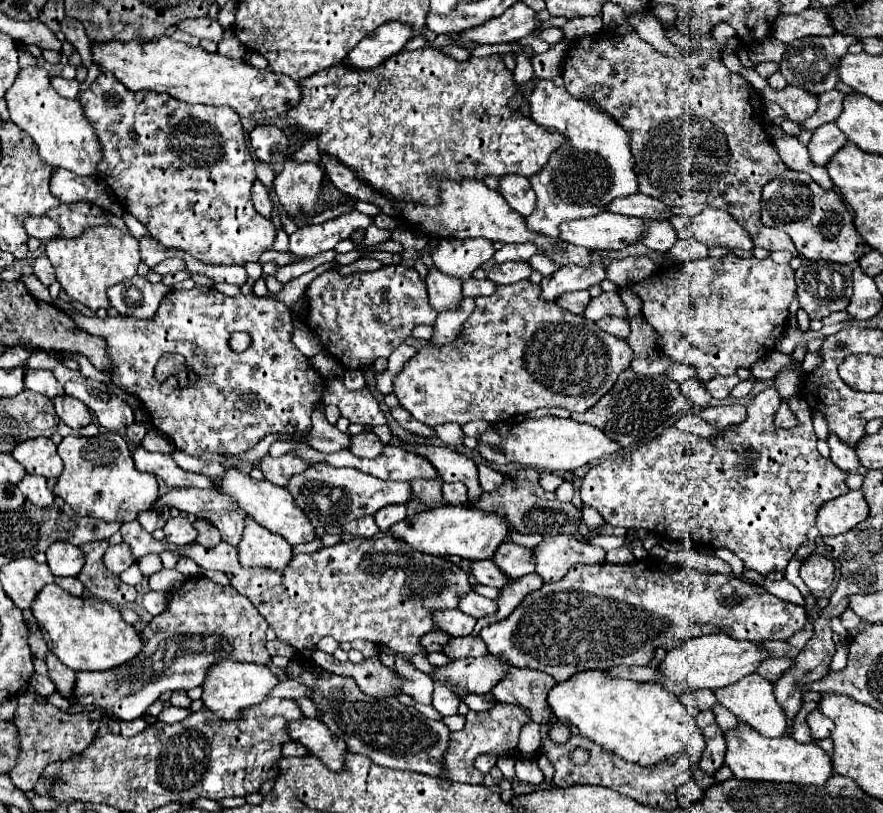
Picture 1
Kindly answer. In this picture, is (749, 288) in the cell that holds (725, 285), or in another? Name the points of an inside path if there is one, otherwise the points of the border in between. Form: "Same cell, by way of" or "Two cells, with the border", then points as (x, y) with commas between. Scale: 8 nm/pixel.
Same cell, by way of (737, 288)

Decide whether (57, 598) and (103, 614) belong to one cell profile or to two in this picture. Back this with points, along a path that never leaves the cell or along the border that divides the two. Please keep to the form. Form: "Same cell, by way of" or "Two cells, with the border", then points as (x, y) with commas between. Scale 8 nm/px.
Same cell, by way of (77, 625)

